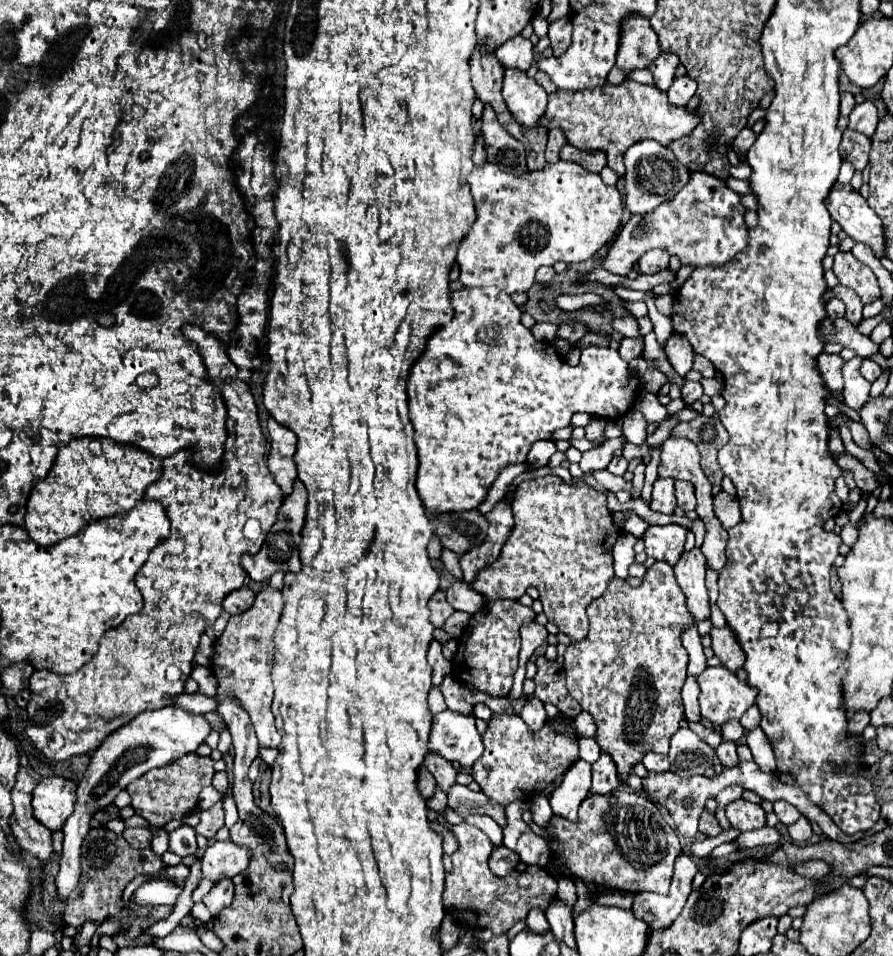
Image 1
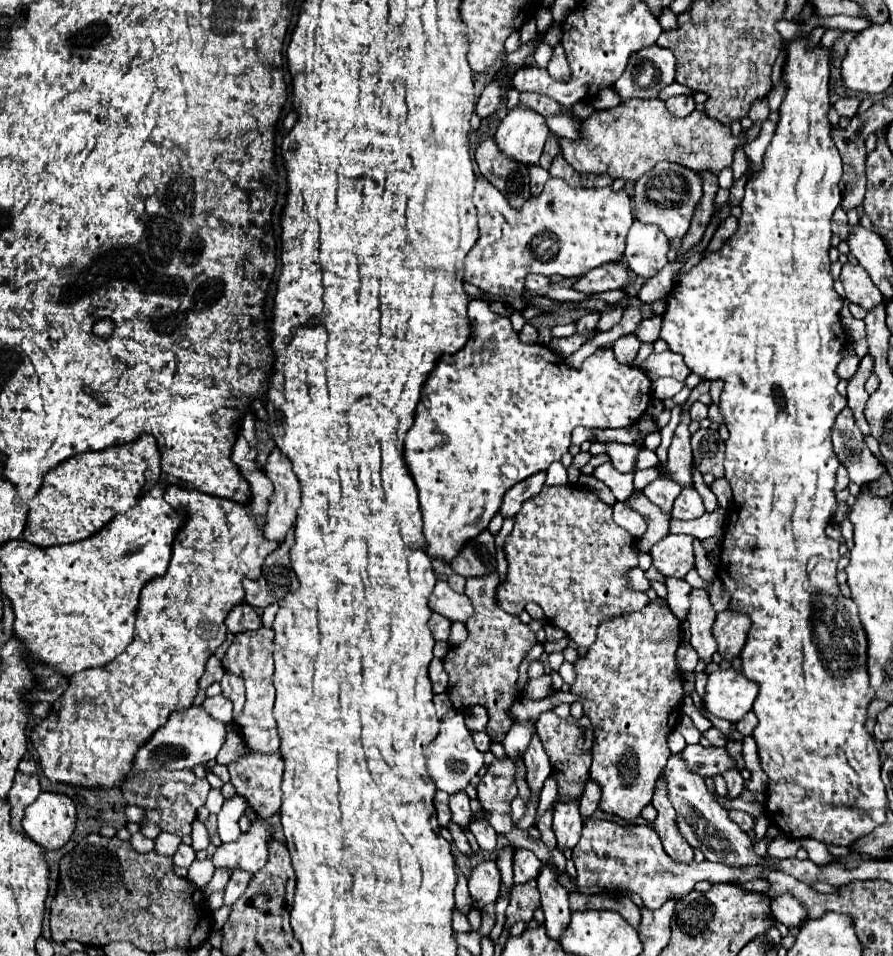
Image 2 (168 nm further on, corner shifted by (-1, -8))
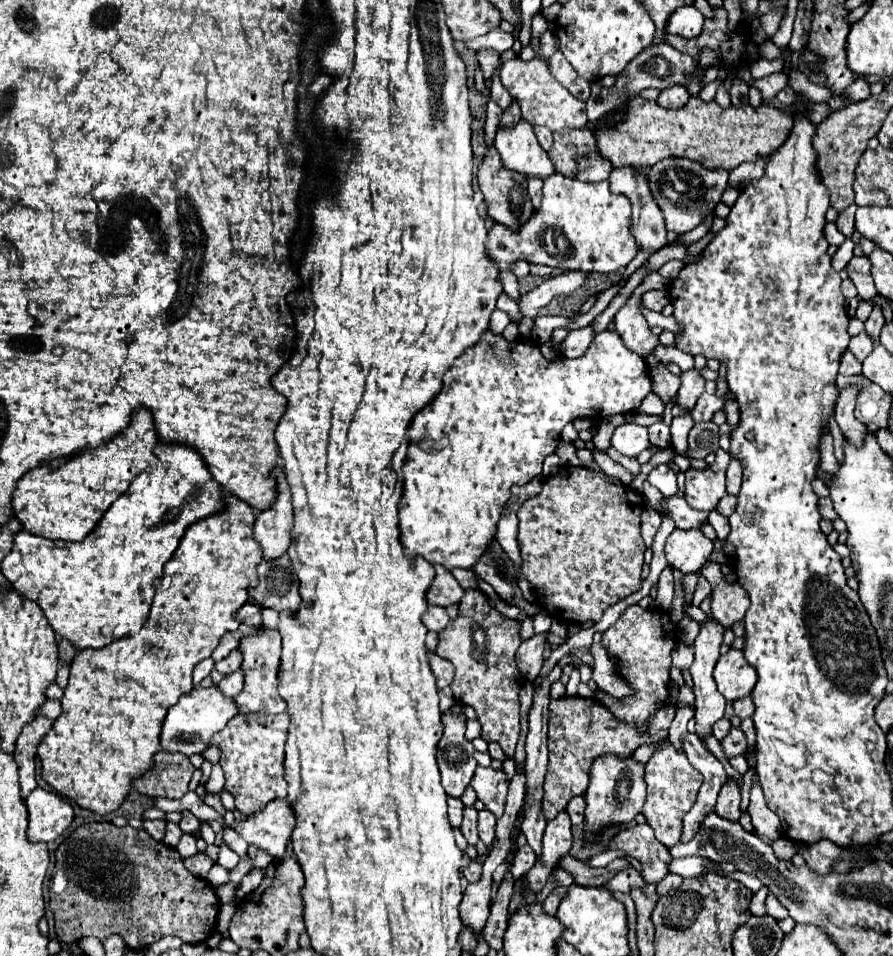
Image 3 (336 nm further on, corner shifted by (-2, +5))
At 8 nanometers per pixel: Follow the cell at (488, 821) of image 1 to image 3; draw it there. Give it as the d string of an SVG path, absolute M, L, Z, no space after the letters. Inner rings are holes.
M486 808L480 810L478 812L478 834L486 846L492 846L494 842L494 826L496 826L494 814L490 814Z

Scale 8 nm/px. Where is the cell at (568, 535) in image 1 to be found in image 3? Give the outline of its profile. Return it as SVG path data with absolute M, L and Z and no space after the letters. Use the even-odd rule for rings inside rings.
M566 466L544 482L546 484L542 492L528 498L518 510L518 546L522 556L522 572L526 580L534 584L536 598L550 606L550 614L554 618L576 624L596 624L608 606L642 588L640 574L646 546L640 534L640 514L644 510L644 498L624 484L606 482L604 474L584 466Z

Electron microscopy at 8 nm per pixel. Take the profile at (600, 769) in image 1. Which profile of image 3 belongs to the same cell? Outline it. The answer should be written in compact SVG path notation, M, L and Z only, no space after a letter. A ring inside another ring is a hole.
M584 794L582 796L574 796L574 800L570 800L570 804L568 804L566 810L570 814L572 824L582 824L584 822L584 808L586 808Z

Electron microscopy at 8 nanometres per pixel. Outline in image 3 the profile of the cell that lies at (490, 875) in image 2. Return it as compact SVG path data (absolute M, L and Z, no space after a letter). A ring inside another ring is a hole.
M472 860L462 872L464 872L464 878L468 882L478 882L480 876L482 876L482 862L480 860Z

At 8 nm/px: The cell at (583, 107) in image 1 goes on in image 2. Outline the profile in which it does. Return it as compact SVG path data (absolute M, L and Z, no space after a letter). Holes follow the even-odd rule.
M659 99L657 101L629 101L629 105L617 105L613 109L595 111L587 121L583 121L581 133L583 133L581 141L561 141L563 157L569 161L569 165L575 171L585 173L585 175L587 173L607 173L613 179L627 179L627 181L637 181L647 171L651 171L659 161L671 161L671 163L687 167L687 169L693 169L697 173L711 171L711 173L719 175L725 167L731 167L735 149L743 147L747 143L745 133L735 137L727 125L707 117L705 113L693 111L683 119L673 117L665 109L663 101L659 101Z

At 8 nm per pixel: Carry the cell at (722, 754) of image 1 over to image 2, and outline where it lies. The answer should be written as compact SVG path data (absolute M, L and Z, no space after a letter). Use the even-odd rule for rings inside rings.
M729 769L729 773L723 773L723 779L725 779L725 783L727 783L727 799L737 799L739 795L741 795L741 791L743 791L743 777L739 775L739 771L735 771L735 769Z

